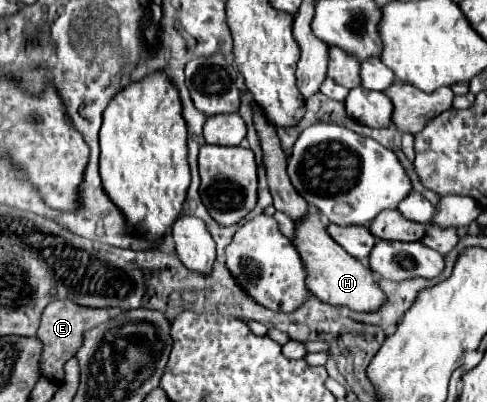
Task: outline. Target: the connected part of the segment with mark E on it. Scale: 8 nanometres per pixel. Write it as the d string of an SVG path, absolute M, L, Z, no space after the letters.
M57 300L53 304L47 304L43 318L41 318L41 326L37 332L37 338L41 338L43 342L43 356L41 356L41 370L47 378L51 378L53 382L63 382L63 364L73 358L77 354L77 348L81 346L83 334L89 328L95 328L97 324L111 320L113 316L117 316L121 310L119 308L81 308L79 304L73 304L71 300Z

